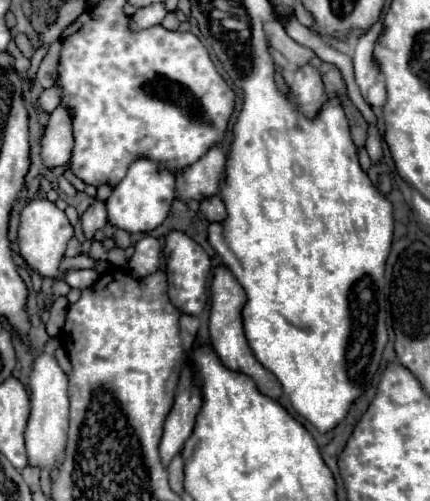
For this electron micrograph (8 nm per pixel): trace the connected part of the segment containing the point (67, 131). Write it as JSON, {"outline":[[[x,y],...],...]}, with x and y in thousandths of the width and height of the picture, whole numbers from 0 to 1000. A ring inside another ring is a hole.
{"outline":[[[137,212],[114,232],[114,244],[95,271],[95,323],[109,335],[151,331],[165,315],[165,295],[170,295],[165,224]]]}

